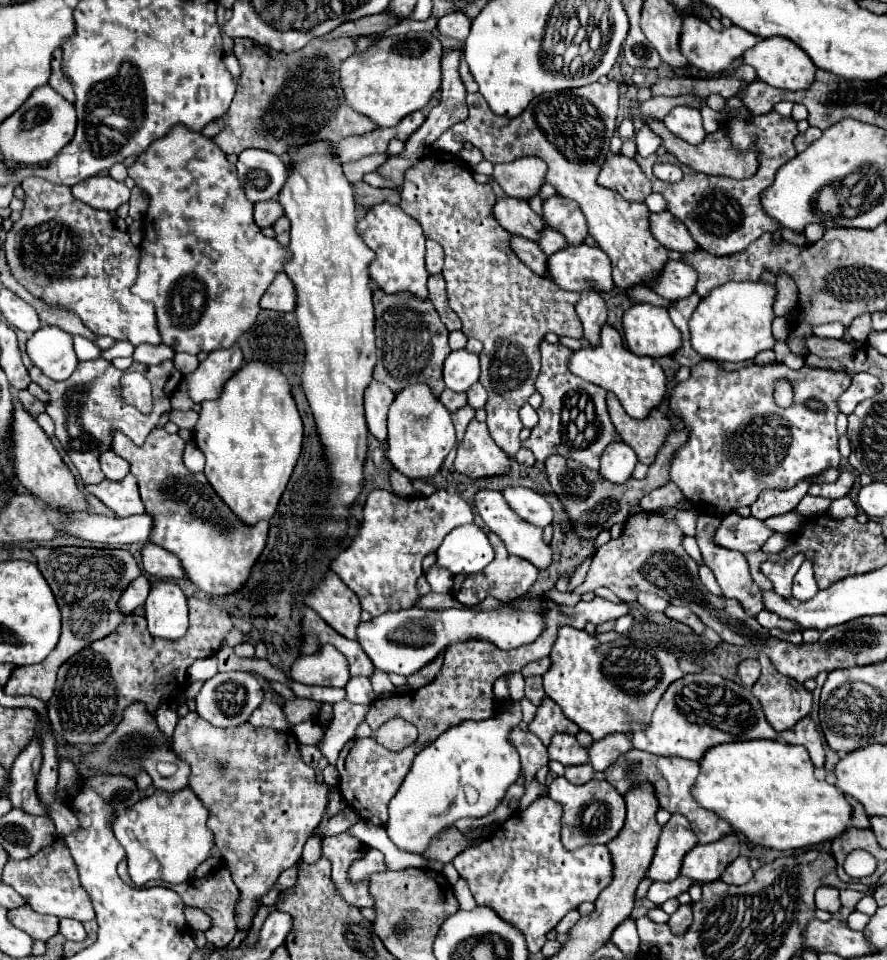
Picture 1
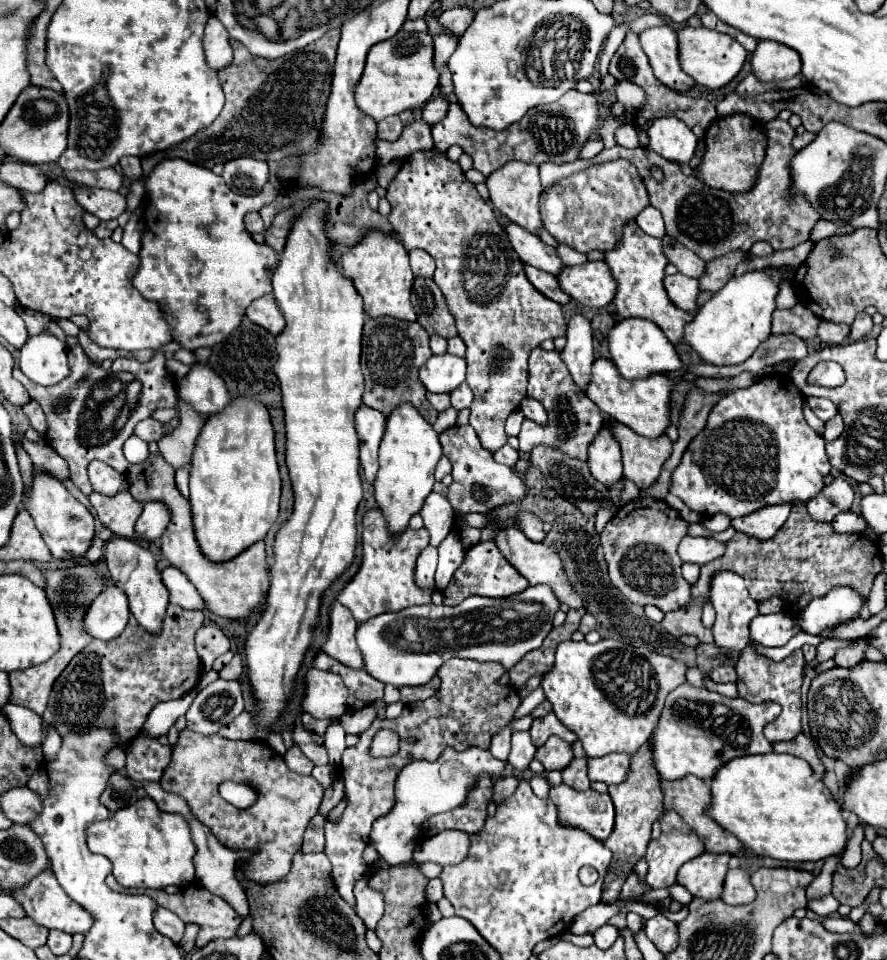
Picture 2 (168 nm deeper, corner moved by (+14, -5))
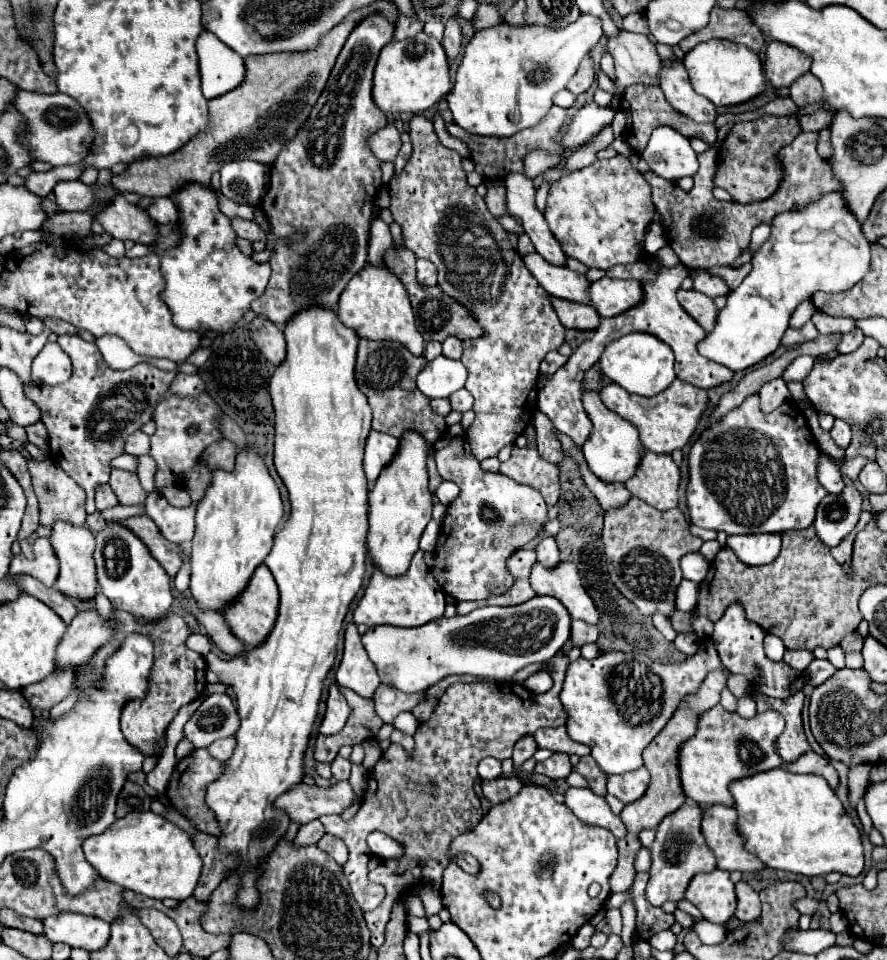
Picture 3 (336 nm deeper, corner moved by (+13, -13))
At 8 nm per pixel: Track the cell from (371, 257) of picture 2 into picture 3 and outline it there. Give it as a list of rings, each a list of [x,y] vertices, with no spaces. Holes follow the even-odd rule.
[[[366,262],[366,268],[350,278],[350,284],[344,288],[338,302],[338,318],[342,324],[356,330],[360,338],[370,340],[398,340],[410,352],[420,356],[424,352],[424,338],[416,328],[414,312],[410,306],[410,298],[402,280],[388,268]]]

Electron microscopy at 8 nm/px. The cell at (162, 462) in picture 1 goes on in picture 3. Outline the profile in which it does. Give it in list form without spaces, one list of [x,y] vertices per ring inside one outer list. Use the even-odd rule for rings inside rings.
[[[260,564],[254,570],[254,576],[250,578],[246,592],[242,592],[242,596],[238,596],[238,600],[234,600],[234,604],[226,604],[226,608],[222,608],[222,616],[224,616],[226,624],[230,626],[230,630],[234,632],[234,636],[240,638],[242,642],[246,642],[250,648],[264,642],[266,634],[274,626],[276,614],[278,614],[278,586],[272,578],[272,572],[264,564]]]

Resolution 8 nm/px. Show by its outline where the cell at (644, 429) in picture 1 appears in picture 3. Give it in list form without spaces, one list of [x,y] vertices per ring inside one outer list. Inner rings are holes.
[[[646,450],[636,468],[636,476],[626,482],[626,488],[632,496],[664,512],[678,506],[678,484],[680,470],[672,456]]]

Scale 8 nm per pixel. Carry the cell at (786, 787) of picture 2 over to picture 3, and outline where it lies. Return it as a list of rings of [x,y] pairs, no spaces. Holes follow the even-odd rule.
[[[784,768],[758,772],[730,784],[734,808],[738,812],[736,830],[744,838],[744,848],[758,856],[766,866],[802,874],[802,876],[826,876],[830,872],[842,872],[858,876],[864,868],[864,854],[860,832],[844,812],[842,802],[836,798],[826,780],[818,774],[792,774]]]

